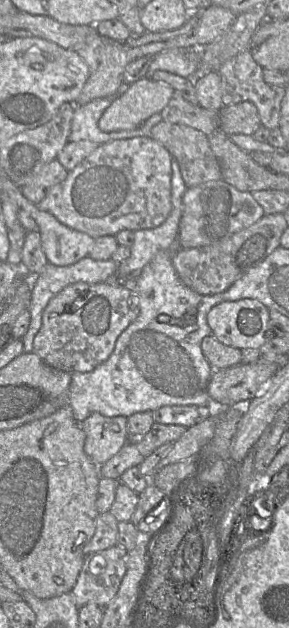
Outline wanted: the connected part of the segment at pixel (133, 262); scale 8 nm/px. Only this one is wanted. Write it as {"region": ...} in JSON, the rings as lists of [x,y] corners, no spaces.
{"region":[[[172,157],[171,202],[172,211],[168,218],[154,229],[134,232],[134,244],[130,256],[118,266],[117,276],[135,276],[155,255],[175,246],[183,211],[182,197],[187,186],[182,178],[178,162]]]}

